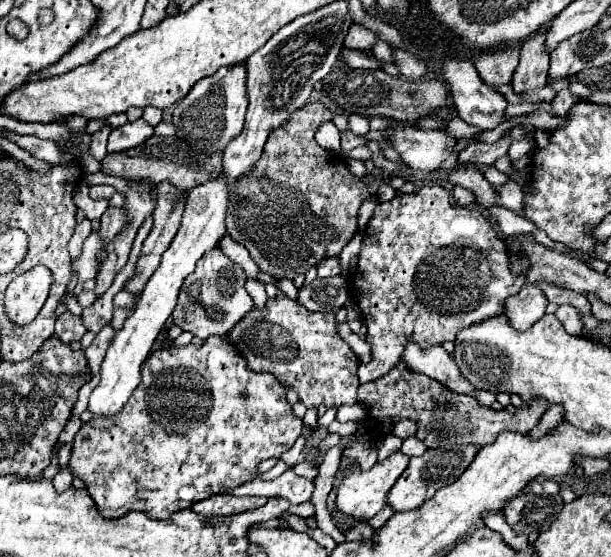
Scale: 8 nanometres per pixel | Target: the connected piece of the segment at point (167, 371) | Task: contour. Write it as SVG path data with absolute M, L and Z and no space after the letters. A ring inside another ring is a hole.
M209 337L203 343L203 347L187 345L187 347L151 351L151 355L147 357L147 361L141 367L141 383L139 383L139 389L135 389L135 393L131 393L131 401L127 401L127 405L119 411L117 417L93 417L89 423L83 423L83 427L75 435L73 455L71 455L69 463L71 463L71 473L85 481L87 491L95 501L95 507L99 509L99 513L105 519L119 519L129 511L141 511L149 519L167 519L167 517L171 517L171 513L189 509L189 505L197 503L201 499L207 499L211 495L223 493L227 489L233 489L241 483L251 481L257 475L257 465L263 459L281 457L283 451L293 447L293 443L301 435L301 431L303 431L301 419L297 419L291 413L291 405L285 399L283 385L279 385L275 381L275 377L271 377L271 373L251 373L247 369L247 363L243 361L243 357L239 357L239 353L235 353L235 347L227 345L227 341L223 341L223 337Z

